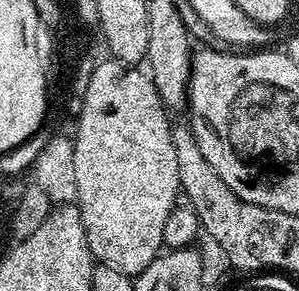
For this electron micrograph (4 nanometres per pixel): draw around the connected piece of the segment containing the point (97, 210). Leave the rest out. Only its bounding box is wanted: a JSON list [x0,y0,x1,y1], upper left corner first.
[71,59,181,275]

